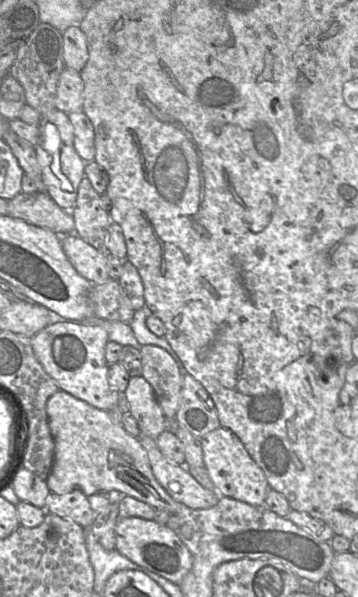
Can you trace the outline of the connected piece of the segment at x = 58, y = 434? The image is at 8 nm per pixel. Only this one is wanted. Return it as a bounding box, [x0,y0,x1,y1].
[45,389,184,514]

